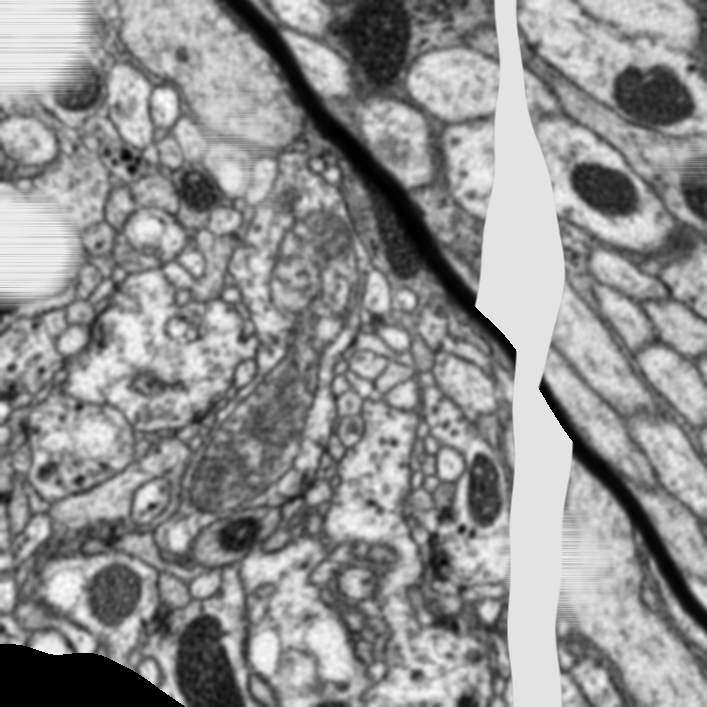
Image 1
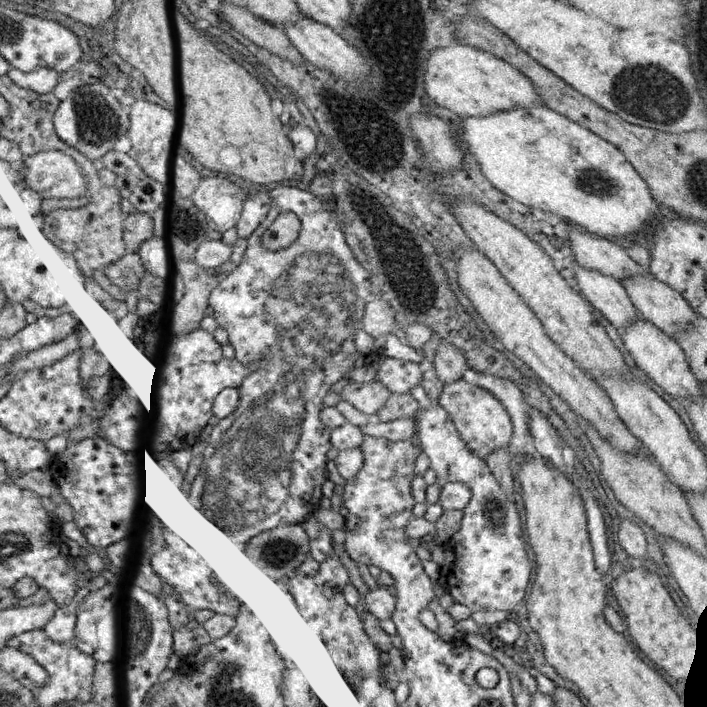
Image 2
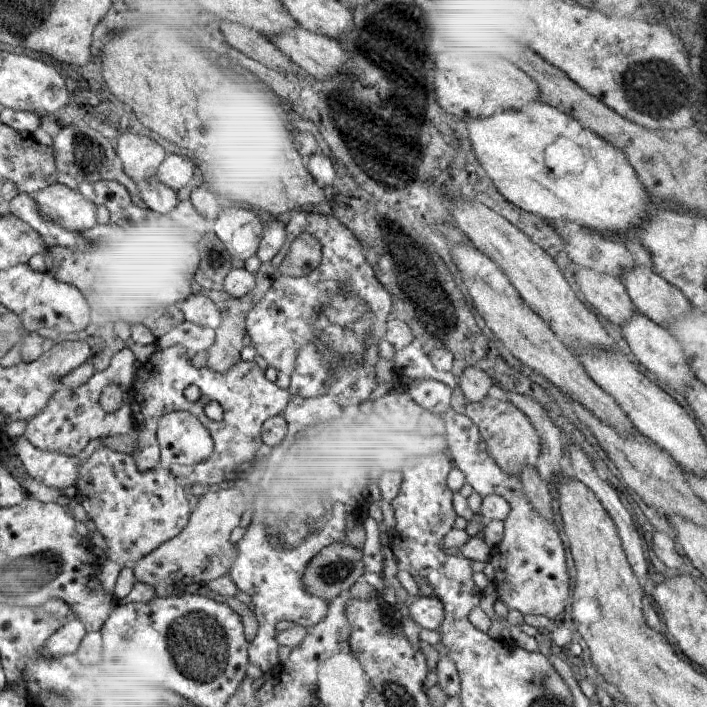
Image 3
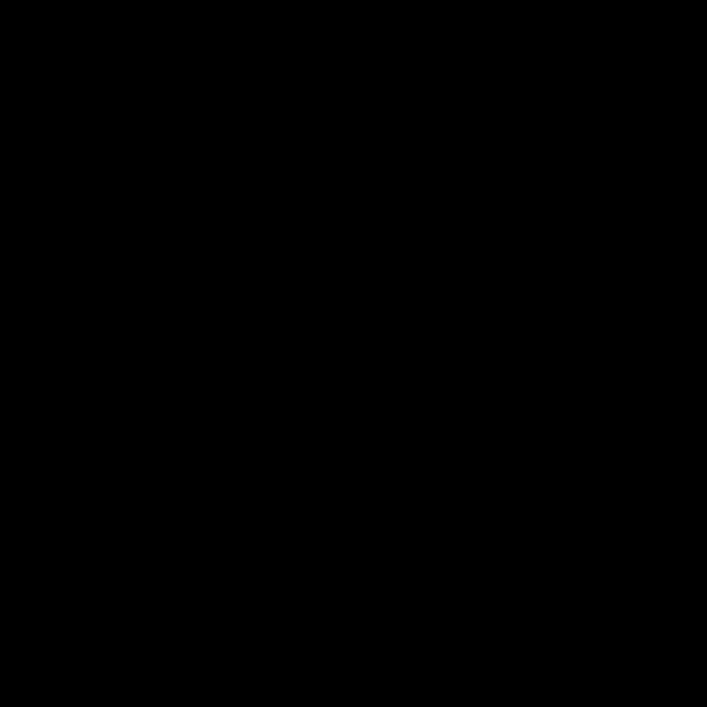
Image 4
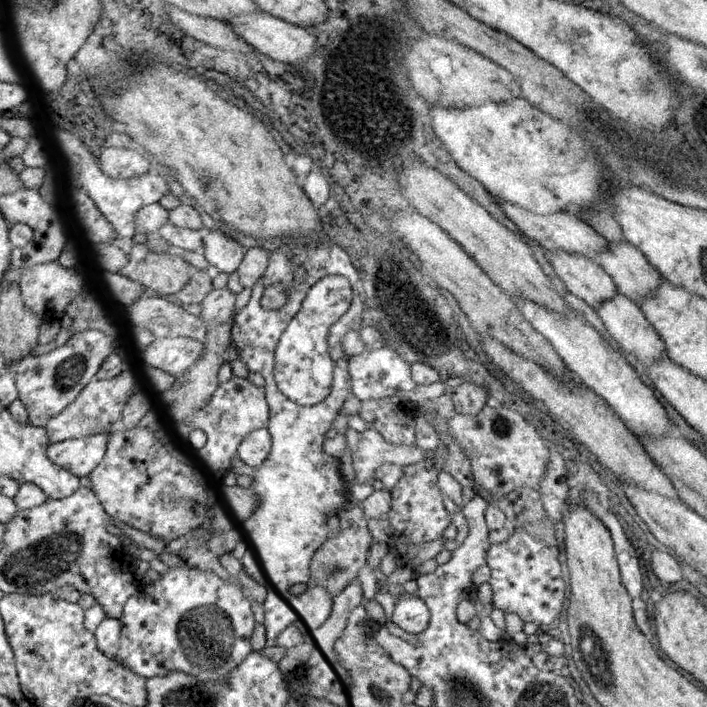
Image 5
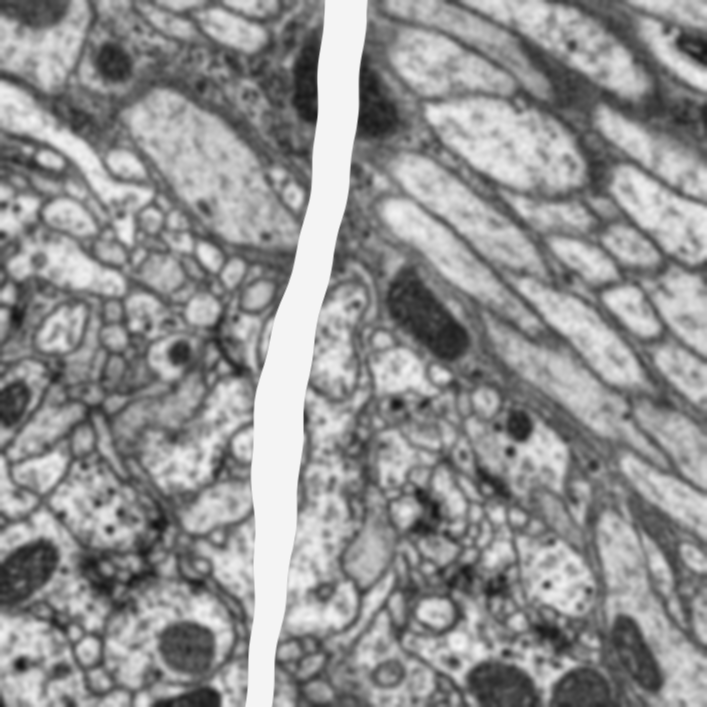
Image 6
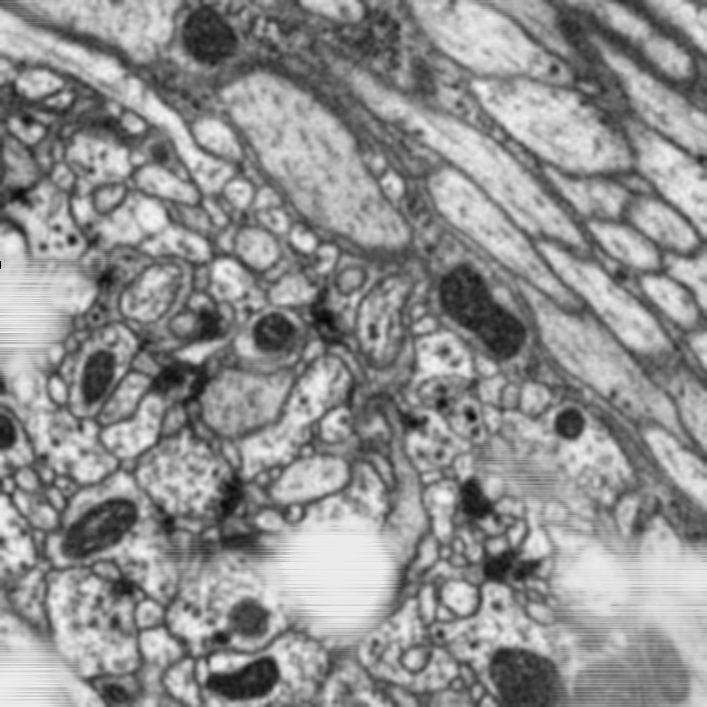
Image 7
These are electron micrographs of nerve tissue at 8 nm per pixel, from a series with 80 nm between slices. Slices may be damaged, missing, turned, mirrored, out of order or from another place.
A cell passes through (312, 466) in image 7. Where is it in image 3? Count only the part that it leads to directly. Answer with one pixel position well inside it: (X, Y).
(203, 553)

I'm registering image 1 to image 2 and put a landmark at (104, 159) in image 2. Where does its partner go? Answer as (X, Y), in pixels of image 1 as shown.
(84, 124)

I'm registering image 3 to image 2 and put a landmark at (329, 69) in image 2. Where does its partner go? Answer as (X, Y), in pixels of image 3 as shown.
(342, 86)

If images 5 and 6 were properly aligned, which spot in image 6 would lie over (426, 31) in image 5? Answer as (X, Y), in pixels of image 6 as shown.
(426, 32)

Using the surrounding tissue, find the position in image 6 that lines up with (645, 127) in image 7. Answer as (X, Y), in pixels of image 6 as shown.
(583, 131)

